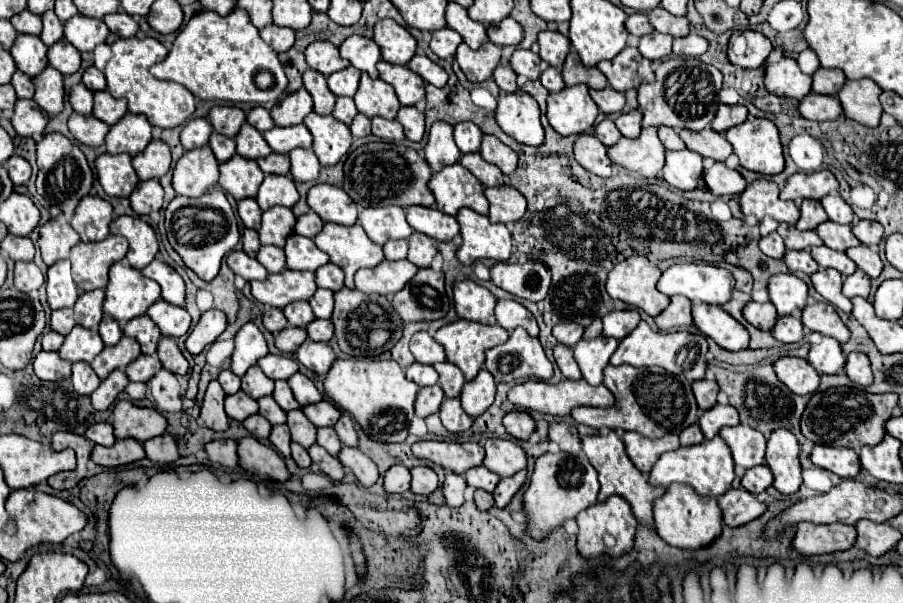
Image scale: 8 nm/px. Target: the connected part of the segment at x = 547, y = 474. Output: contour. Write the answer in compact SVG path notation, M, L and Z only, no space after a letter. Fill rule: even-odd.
M542 454L536 460L530 484L522 496L524 514L528 516L528 536L534 540L546 540L548 534L564 524L564 520L576 518L582 510L596 504L600 484L594 466L588 462L586 454L562 456L562 454Z

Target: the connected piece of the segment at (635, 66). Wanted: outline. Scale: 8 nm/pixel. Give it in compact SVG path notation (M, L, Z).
M626 46L626 50L622 50L618 56L600 62L596 68L618 92L626 92L630 88L640 88L646 82L654 82L652 62L646 60L636 46Z

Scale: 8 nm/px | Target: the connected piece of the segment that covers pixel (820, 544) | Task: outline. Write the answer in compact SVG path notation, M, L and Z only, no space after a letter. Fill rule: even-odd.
M802 522L796 528L796 536L790 548L802 556L816 556L826 552L848 550L854 544L856 530L848 524L810 524Z

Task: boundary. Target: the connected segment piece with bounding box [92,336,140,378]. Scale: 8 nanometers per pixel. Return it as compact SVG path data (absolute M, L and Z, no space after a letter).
M122 336L118 344L106 346L98 358L92 360L92 368L100 378L106 378L116 368L126 368L134 358L140 356L140 344L134 338Z

